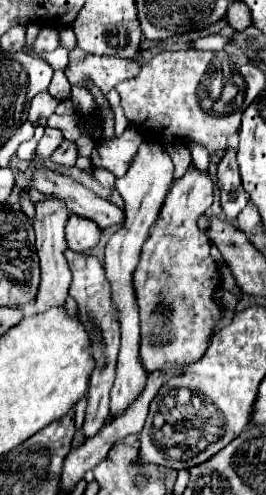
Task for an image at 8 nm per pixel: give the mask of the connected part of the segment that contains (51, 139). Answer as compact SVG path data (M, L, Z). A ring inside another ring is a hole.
M46 127L46 133L44 133L44 137L40 139L36 153L46 159L46 157L52 155L52 151L54 151L62 141L64 141L64 135L62 135L60 129L56 129L56 127Z

